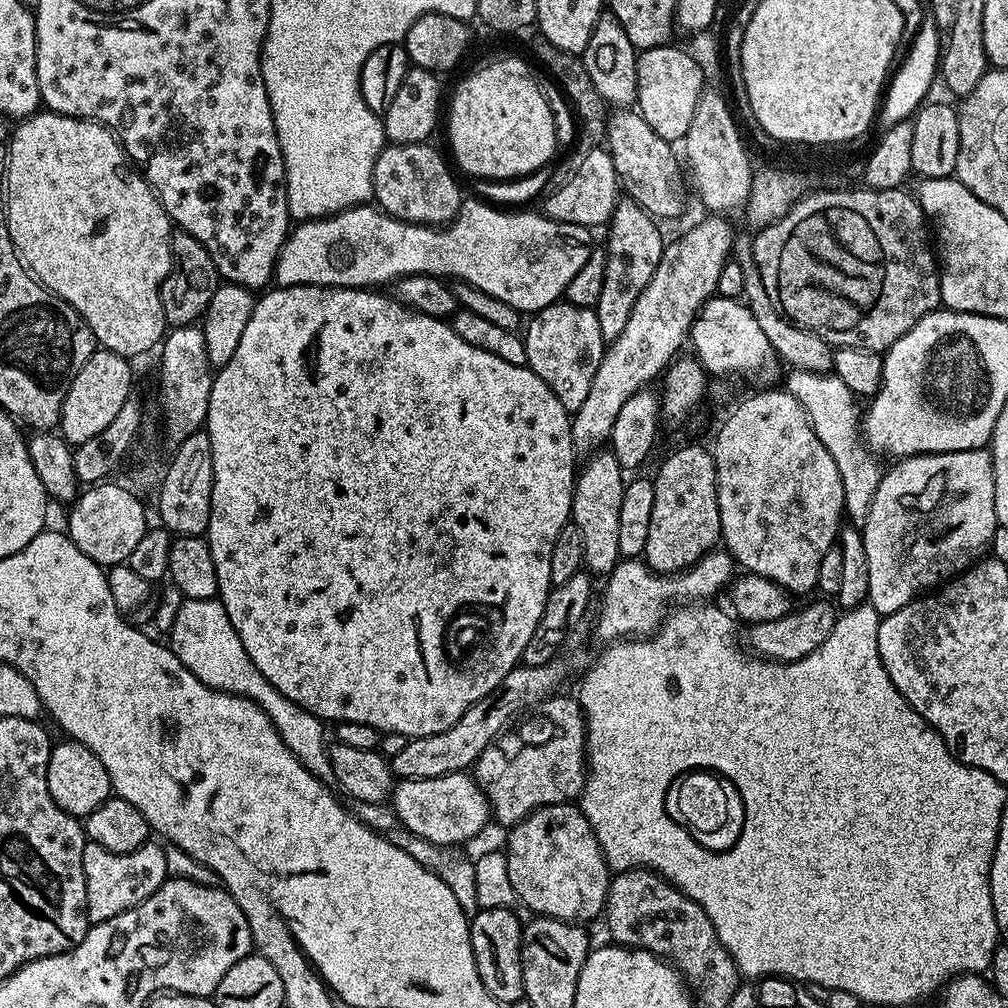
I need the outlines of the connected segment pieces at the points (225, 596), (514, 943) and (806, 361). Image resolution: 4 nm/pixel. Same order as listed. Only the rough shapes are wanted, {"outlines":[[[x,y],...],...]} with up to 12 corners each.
{"outlines":[[[391,295],[257,299],[206,539],[250,662],[442,734],[521,663],[578,464]],[[481,908],[468,929],[482,986],[524,999],[522,921]],[[753,243],[732,258],[743,299],[773,353],[791,369],[831,373],[833,347],[779,313],[765,290]]]}

